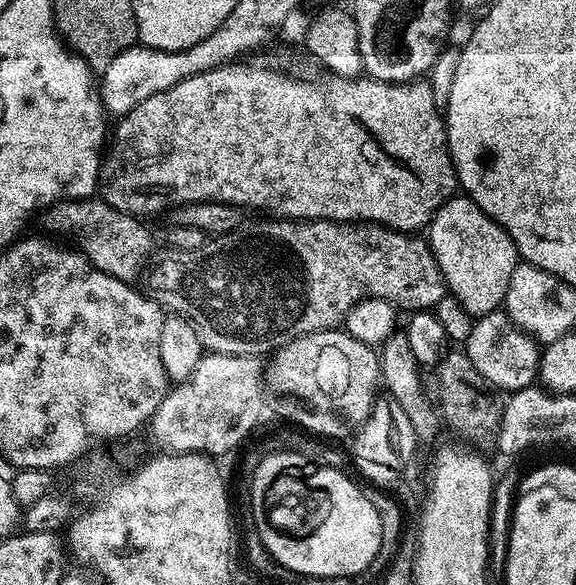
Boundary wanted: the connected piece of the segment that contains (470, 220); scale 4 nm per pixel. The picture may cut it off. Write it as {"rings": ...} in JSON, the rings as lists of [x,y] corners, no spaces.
{"rings":[[[453,195],[444,202],[443,207],[432,217],[431,225],[426,229],[426,240],[432,249],[434,259],[444,276],[447,292],[472,313],[473,318],[485,317],[504,304],[506,287],[510,287],[510,275],[514,275],[514,267],[518,263],[516,244],[510,235],[494,219],[490,219],[466,195]]]}

